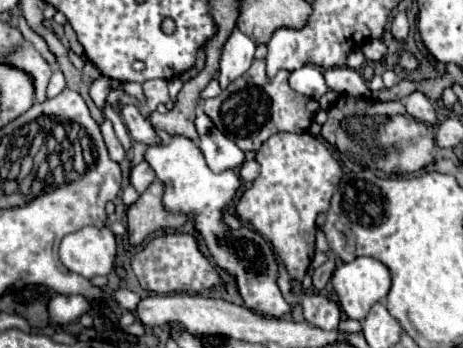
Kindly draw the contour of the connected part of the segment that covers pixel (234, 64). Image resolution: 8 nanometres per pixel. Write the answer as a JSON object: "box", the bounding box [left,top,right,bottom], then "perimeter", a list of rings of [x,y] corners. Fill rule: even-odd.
{"box":[218,29,256,89],"perimeter":[[[234,29],[230,33],[230,37],[222,47],[220,71],[218,71],[218,81],[222,89],[226,89],[226,85],[234,81],[234,77],[246,73],[246,69],[252,65],[254,51],[256,51],[256,43],[248,35],[244,35],[240,29]]]}

